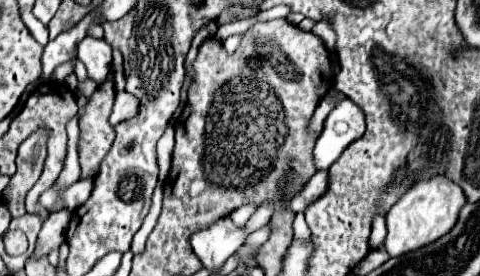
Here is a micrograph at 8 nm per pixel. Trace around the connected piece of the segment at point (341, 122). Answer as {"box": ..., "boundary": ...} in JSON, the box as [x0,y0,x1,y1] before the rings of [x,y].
{"box":[313,98,365,170],"boundary":[[[349,98],[337,100],[313,148],[315,168],[327,170],[341,156],[347,144],[361,138],[363,132],[365,132],[365,118],[363,118],[361,108]]]}

